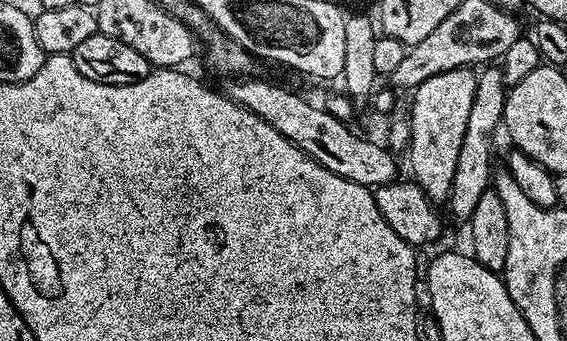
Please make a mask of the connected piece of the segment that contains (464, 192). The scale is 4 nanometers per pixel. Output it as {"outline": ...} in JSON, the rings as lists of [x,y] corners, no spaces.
{"outline":[[[486,65],[477,72],[476,93],[474,94],[474,104],[472,113],[468,113],[468,129],[464,129],[464,142],[460,144],[460,157],[456,160],[456,174],[452,176],[452,189],[448,200],[448,208],[456,218],[462,221],[469,221],[472,212],[476,210],[476,205],[484,193],[492,187],[492,166],[490,162],[494,159],[494,143],[490,138],[494,135],[494,130],[499,130],[502,123],[502,114],[506,104],[507,86],[502,76],[502,68],[498,65]]]}

